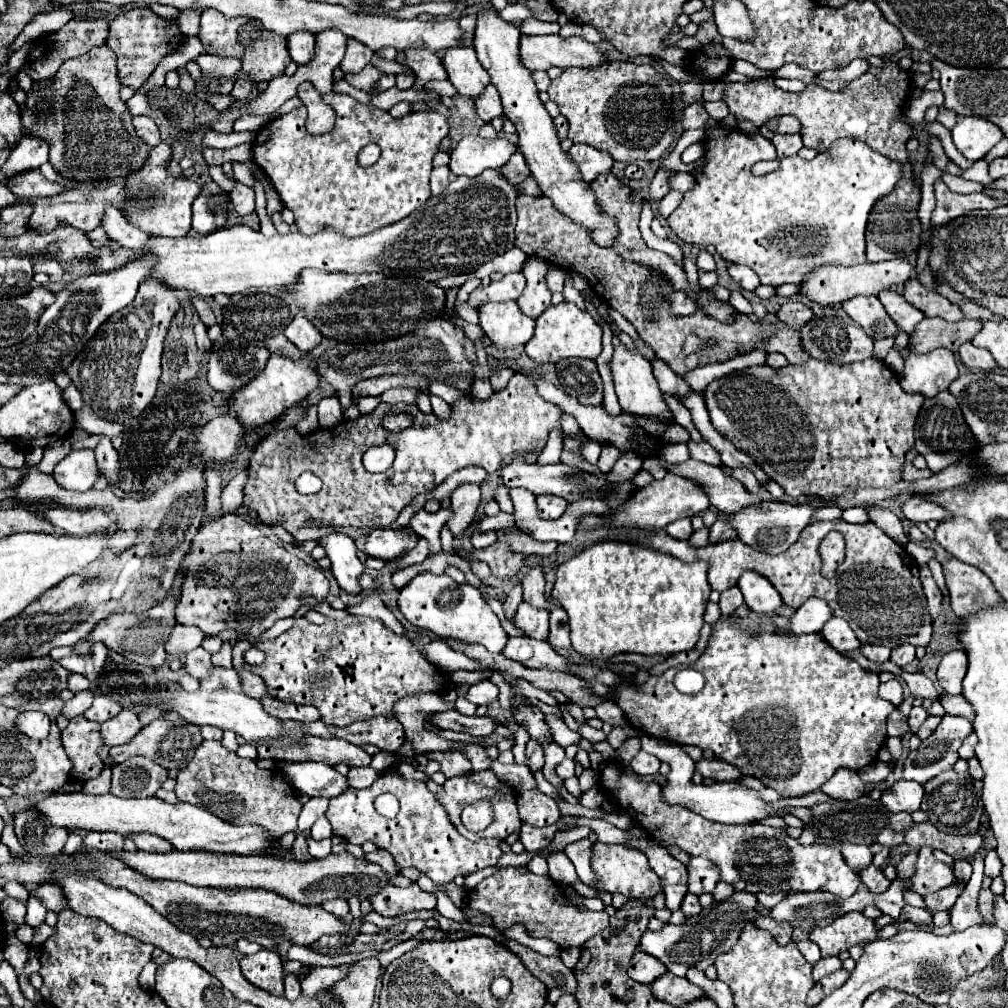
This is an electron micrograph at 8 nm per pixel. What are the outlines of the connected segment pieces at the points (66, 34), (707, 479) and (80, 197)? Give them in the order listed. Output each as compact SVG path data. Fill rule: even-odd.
M72 19L62 29L58 29L56 33L38 37L32 43L32 51L30 51L26 63L21 66L18 72L28 71L34 81L54 77L54 73L58 71L58 67L64 61L74 59L78 55L84 55L84 53L88 53L96 45L104 45L106 37L108 37L108 23L106 23L106 19Z
M688 459L686 463L680 463L680 465L670 465L666 461L662 461L662 463L666 465L668 471L694 479L698 485L702 485L704 491L708 491L712 505L718 511L736 513L750 505L760 503L760 497L756 493L750 493L740 481L724 475L720 467L714 467L714 465L708 465L702 461L694 461L694 459Z
M110 183L108 187L94 187L86 197L80 189L64 191L62 195L54 197L36 197L36 199L20 199L16 197L16 203L32 203L32 215L28 219L28 229L32 231L54 231L60 223L68 223L70 227L92 231L102 223L106 207L114 205L116 209L124 209L126 205L126 185L124 183Z

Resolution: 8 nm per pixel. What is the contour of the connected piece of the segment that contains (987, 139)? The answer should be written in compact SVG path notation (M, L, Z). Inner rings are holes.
M960 117L952 129L952 141L956 149L970 163L982 159L1002 137L1004 135L1000 127L976 117Z

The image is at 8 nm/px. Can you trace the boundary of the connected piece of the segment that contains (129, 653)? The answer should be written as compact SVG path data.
M180 569L176 573L176 579L172 583L172 589L168 591L166 599L162 603L158 603L156 607L148 609L148 611L142 611L140 615L128 615L128 613L122 613L122 615L110 615L106 619L102 619L94 631L88 635L90 641L102 641L108 649L114 649L122 655L126 655L130 661L136 661L136 663L142 663L142 665L150 665L150 667L160 667L166 659L166 651L164 651L164 643L168 641L174 625L176 625L176 617L174 617L174 611L176 611L176 603L180 599L180 587L184 583L184 569Z

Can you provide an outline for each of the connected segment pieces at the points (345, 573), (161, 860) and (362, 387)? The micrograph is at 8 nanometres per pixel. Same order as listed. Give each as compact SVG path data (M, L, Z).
M320 525L332 529L322 539L318 539L318 545L326 551L326 557L332 561L332 575L336 577L338 585L348 593L358 593L358 577L364 571L364 565L360 563L356 555L354 539L346 533L338 533L332 525Z
M108 851L108 855L124 861L134 871L148 879L172 879L184 881L196 887L262 887L274 891L300 905L320 905L326 899L348 899L352 895L368 899L368 895L378 893L386 883L386 873L380 865L354 859L348 851L338 855L330 853L324 859L310 859L300 863L296 859L272 857L272 855L226 855L208 851L170 851L170 853L146 853L146 851Z
M384 375L380 379L364 379L360 383L354 385L352 393L354 393L354 403L358 397L378 397L382 391L390 389L390 387L416 387L416 389L426 389L428 383L424 383L424 379L416 379L416 375Z

